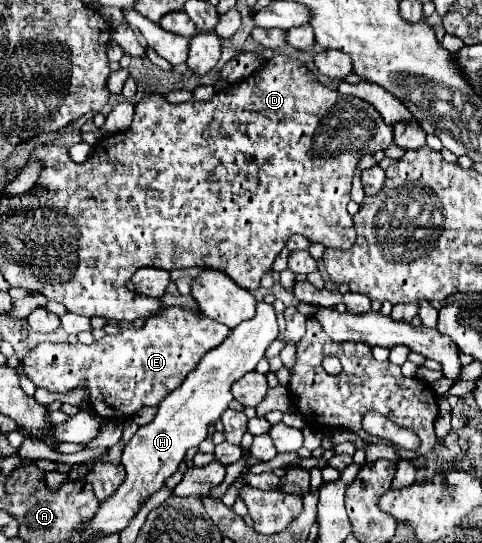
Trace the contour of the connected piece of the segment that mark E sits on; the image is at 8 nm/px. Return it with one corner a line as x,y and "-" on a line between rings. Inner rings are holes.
169,306
149,316
143,328
119,330
119,334
95,340
91,346
41,342
23,356
21,366
35,386
49,392
85,388
91,408
101,418
125,422
145,406
159,406
169,392
179,388
181,380
193,370
193,364
229,334
227,326
207,318
201,310
193,312
183,306

